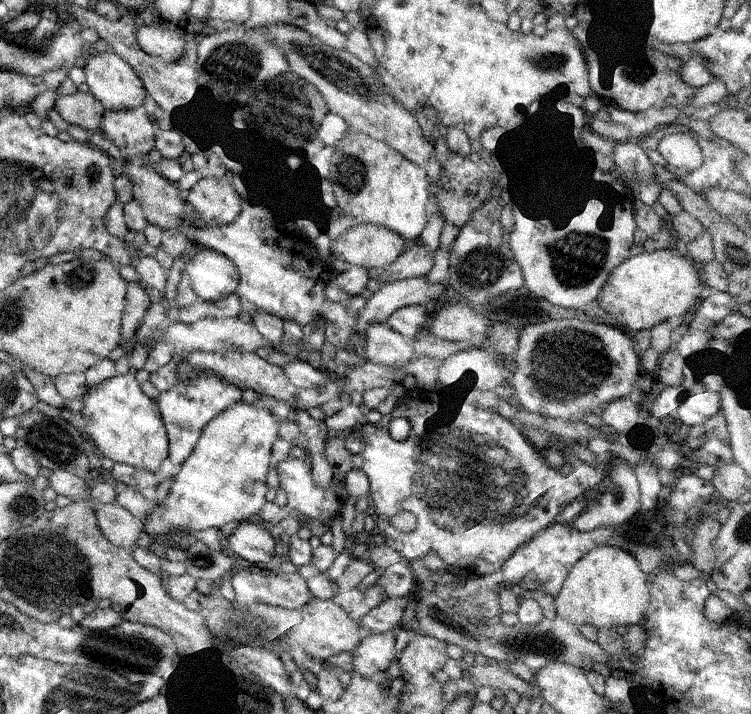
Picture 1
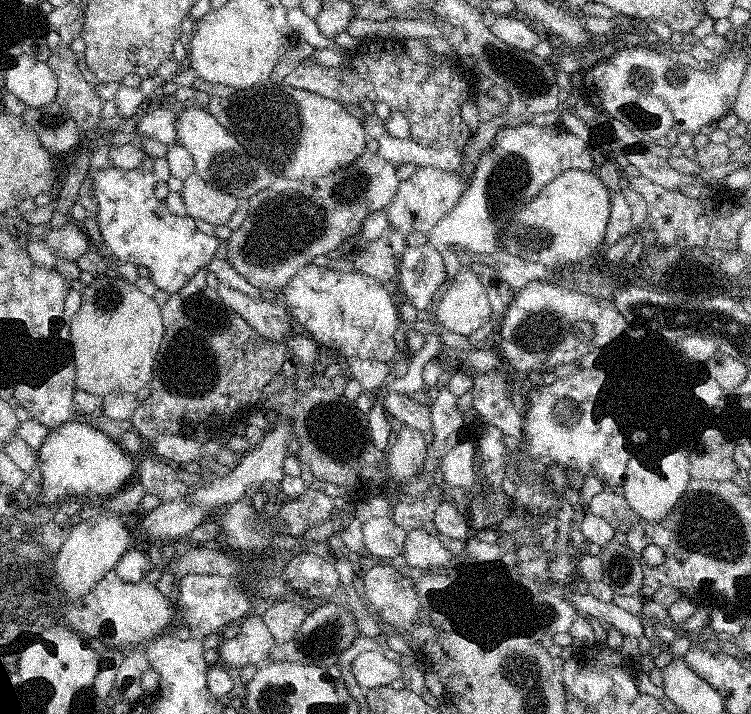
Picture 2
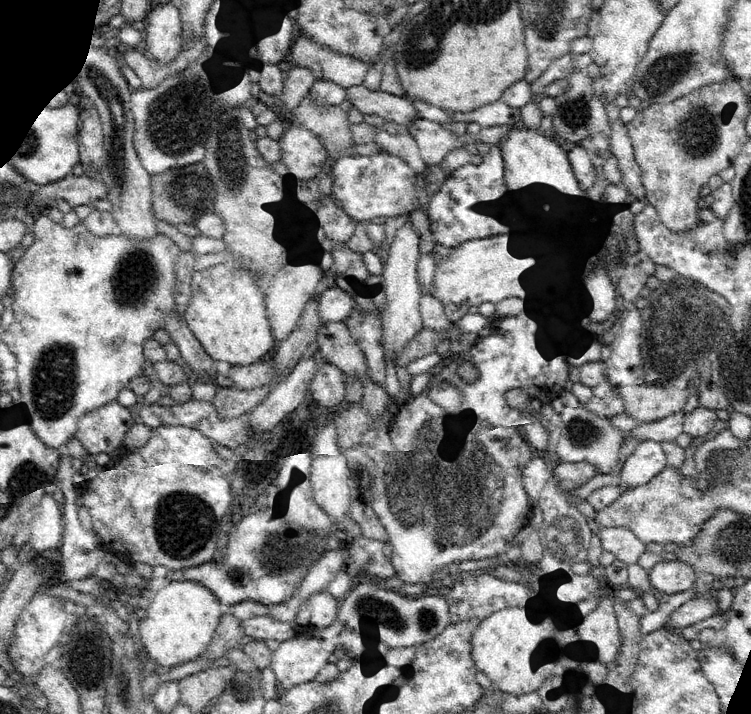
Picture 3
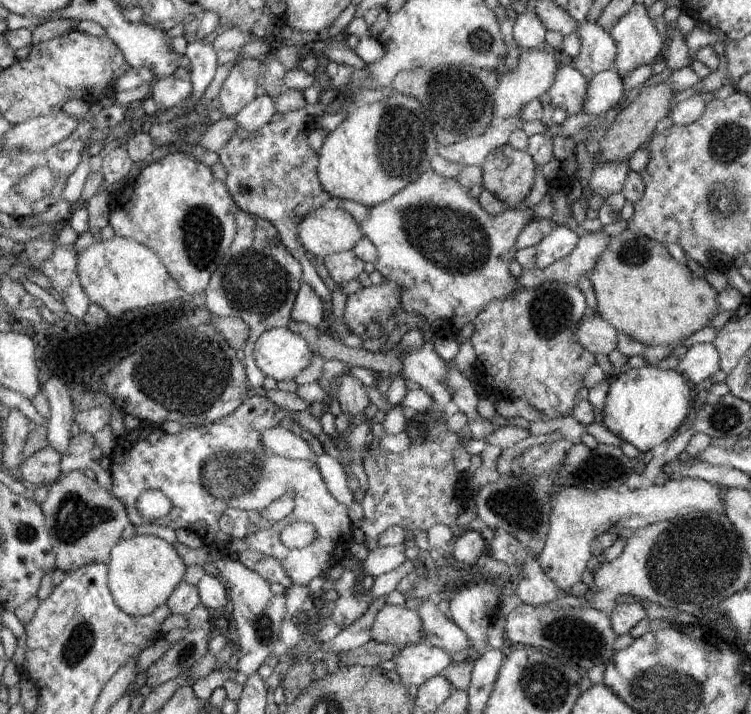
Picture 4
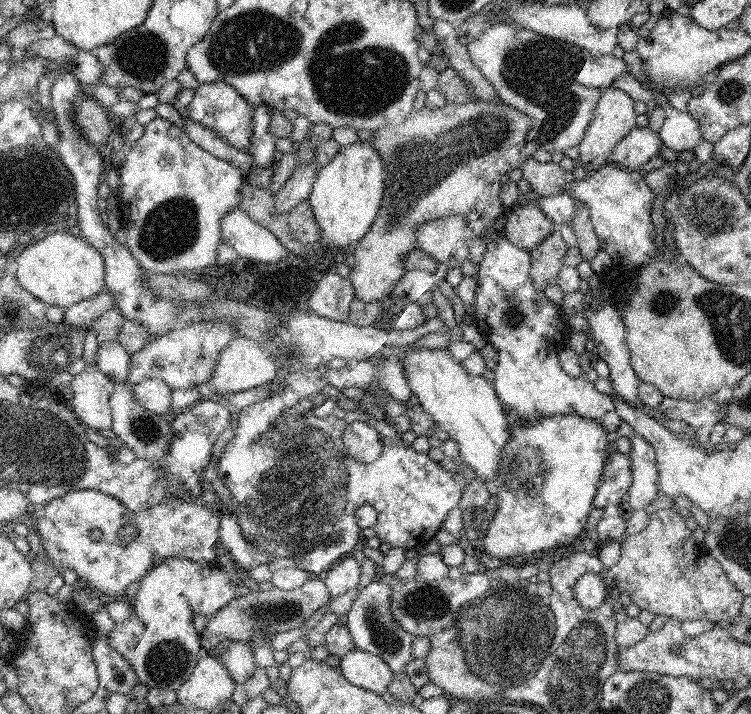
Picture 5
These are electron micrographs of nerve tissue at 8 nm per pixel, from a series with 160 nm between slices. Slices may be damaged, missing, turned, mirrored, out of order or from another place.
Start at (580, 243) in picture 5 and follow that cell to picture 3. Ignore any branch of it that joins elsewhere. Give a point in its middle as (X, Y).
(397, 109)

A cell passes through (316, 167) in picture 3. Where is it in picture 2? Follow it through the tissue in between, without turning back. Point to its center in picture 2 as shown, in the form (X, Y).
(204, 202)

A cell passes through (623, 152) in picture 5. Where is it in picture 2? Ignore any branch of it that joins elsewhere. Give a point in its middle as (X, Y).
(163, 124)

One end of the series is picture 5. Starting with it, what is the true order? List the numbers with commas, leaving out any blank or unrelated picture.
5, 3, 1, 4, 2

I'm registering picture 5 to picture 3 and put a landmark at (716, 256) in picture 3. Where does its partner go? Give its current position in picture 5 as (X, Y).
(573, 641)

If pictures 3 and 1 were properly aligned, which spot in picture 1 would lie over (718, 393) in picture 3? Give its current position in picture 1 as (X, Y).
(288, 696)

